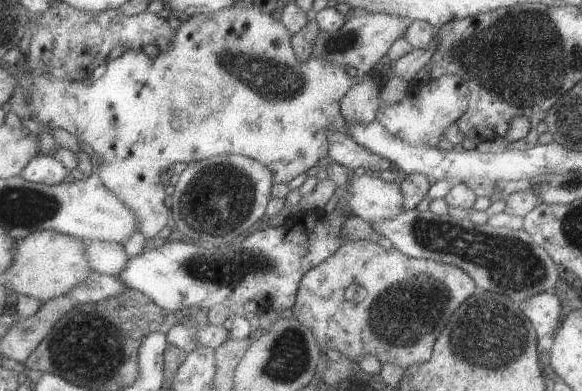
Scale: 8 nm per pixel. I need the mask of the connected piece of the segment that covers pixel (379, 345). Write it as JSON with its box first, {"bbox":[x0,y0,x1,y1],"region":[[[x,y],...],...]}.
{"bbox":[292,237,475,371],"region":[[[354,237],[342,244],[331,257],[319,263],[317,267],[311,269],[305,277],[303,277],[299,285],[297,300],[292,311],[294,315],[293,318],[313,333],[323,356],[328,350],[337,350],[341,352],[342,356],[346,356],[349,360],[358,363],[362,356],[370,354],[377,357],[377,360],[382,365],[383,363],[392,363],[392,365],[400,366],[401,369],[405,371],[409,369],[411,365],[421,365],[422,362],[427,362],[432,357],[433,343],[435,343],[439,331],[445,327],[445,323],[449,321],[449,317],[453,315],[453,311],[455,311],[469,295],[473,295],[473,291],[475,291],[473,279],[459,267],[453,266],[452,264],[435,262],[426,258],[411,258],[400,253],[397,247],[393,250],[387,250],[374,239],[360,241]]]}

